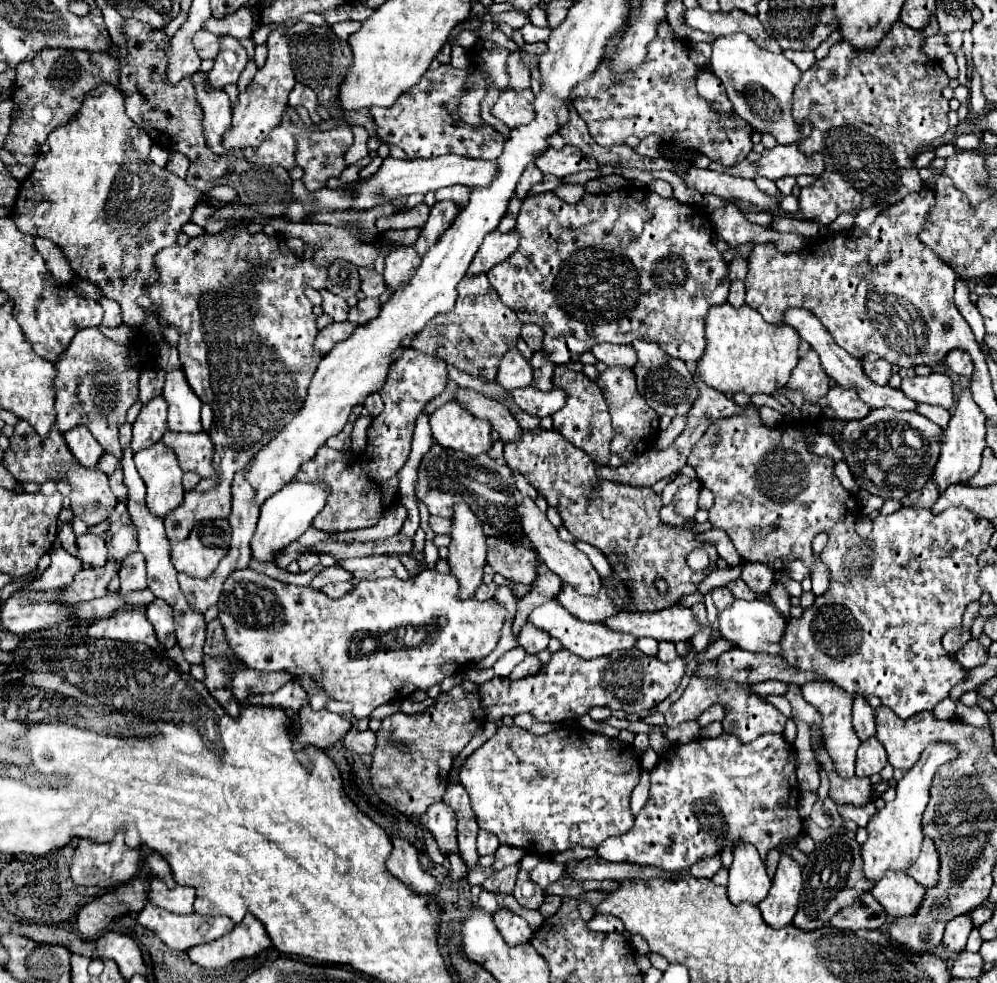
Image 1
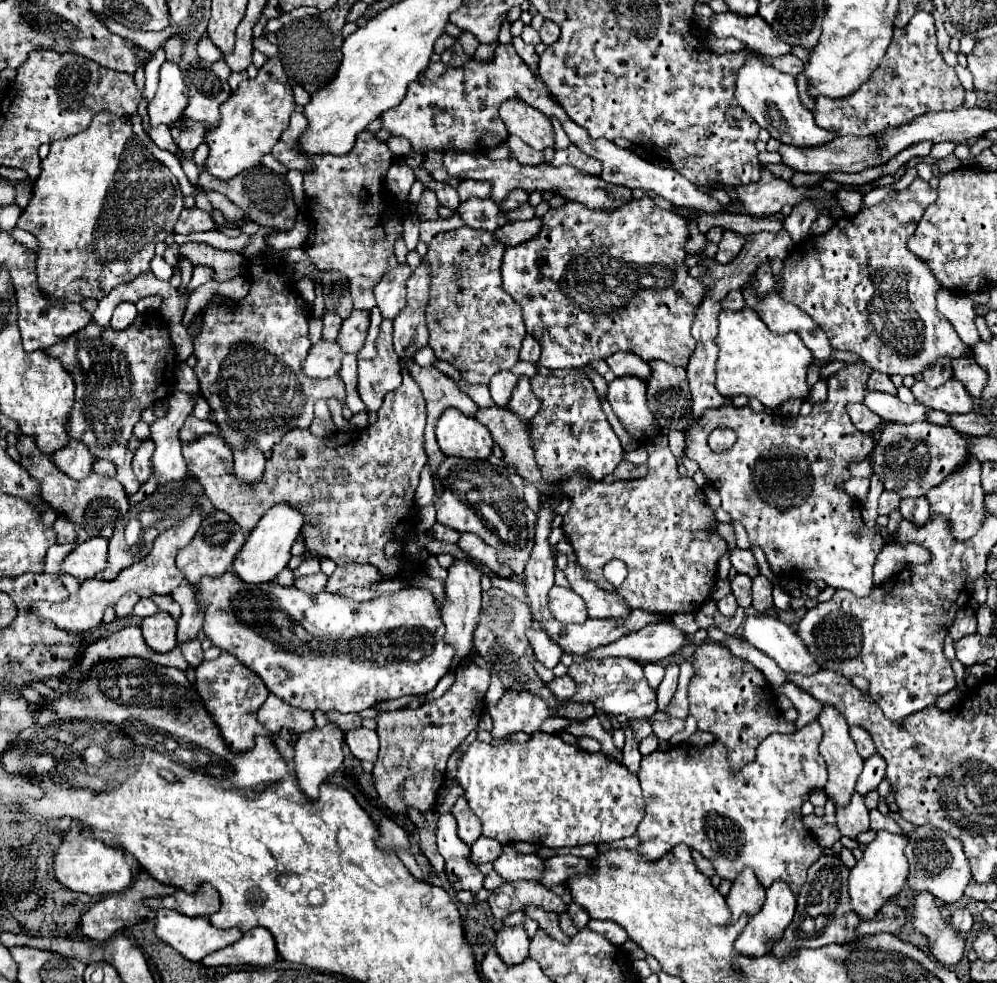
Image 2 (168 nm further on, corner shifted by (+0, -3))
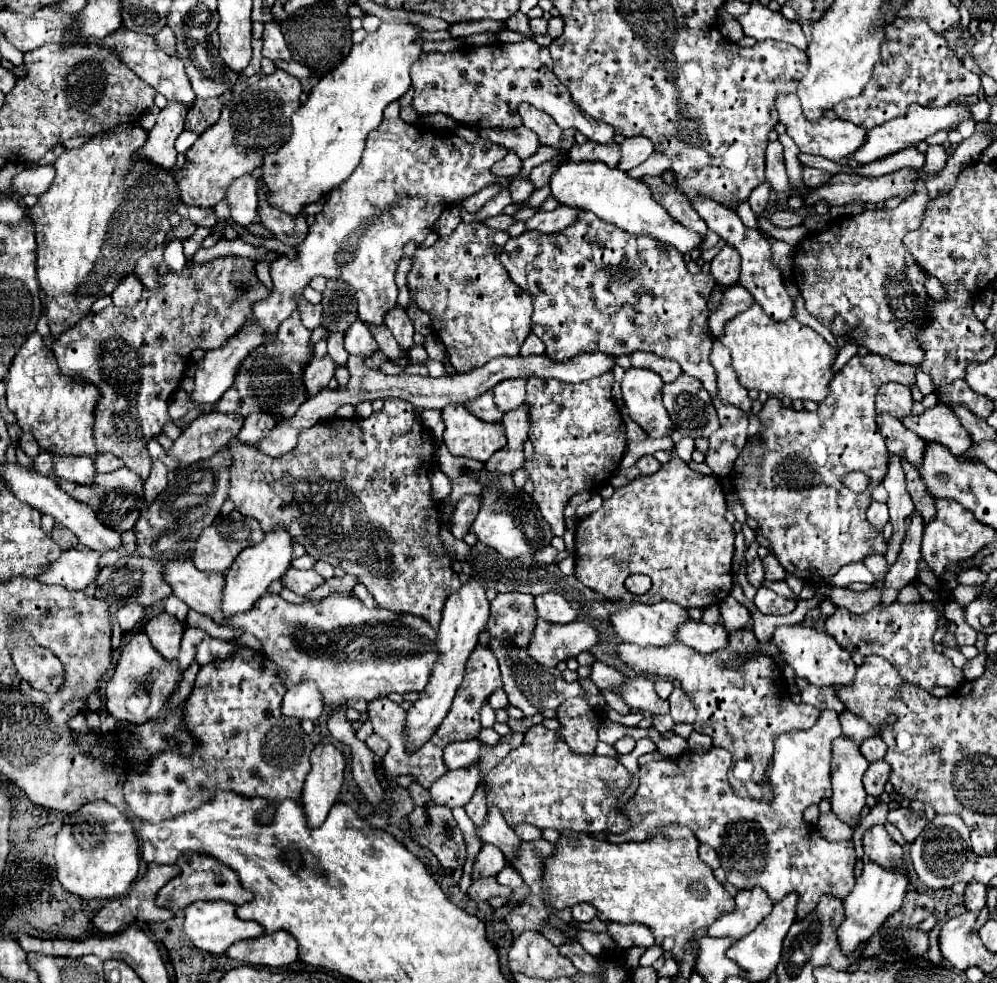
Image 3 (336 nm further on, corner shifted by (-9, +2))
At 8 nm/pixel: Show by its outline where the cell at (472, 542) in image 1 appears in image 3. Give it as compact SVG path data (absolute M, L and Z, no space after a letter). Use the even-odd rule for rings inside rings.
M471 579L459 591L447 597L435 641L435 649L439 651L439 663L435 663L435 671L431 671L431 679L427 687L423 689L423 693L419 693L419 699L407 711L405 729L403 729L407 751L417 751L419 747L423 747L423 743L431 739L431 735L437 731L439 723L447 715L451 701L459 689L459 683L463 681L465 661L471 655L473 647L477 645L479 633L487 625L487 619L489 619L489 601L485 597L485 589L475 579Z

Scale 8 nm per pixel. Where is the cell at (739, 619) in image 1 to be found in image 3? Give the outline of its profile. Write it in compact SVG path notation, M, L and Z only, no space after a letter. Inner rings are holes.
M787 625L787 627L775 629L773 641L781 649L785 663L795 669L797 677L805 677L811 685L845 687L845 685L851 685L855 679L857 665L853 663L851 655L843 651L843 647L839 647L839 643L825 631L815 631L813 627L805 627L805 625Z

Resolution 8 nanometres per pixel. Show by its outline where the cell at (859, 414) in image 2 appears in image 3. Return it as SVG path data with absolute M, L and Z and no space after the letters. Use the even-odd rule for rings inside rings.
M879 415L877 423L879 423L881 435L887 443L889 453L905 457L915 467L919 467L919 463L923 463L923 447L927 447L927 443L923 439L919 439L919 435L915 435L899 419L895 419L891 415Z

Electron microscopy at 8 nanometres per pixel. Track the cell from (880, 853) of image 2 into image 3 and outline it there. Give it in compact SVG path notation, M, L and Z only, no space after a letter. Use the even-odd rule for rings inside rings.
M871 861L865 863L863 873L855 881L853 891L843 901L845 919L839 925L839 947L843 947L845 955L855 951L855 947L859 947L859 943L865 943L883 925L883 921L901 907L903 897L907 893L907 885L909 885L909 879L903 873L887 871L881 865L871 863Z

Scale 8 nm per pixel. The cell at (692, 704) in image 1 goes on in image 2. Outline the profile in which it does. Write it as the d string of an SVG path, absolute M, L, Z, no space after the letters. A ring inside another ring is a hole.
M704 642L692 656L694 676L688 688L690 716L698 720L698 730L712 732L728 748L728 760L734 770L754 760L758 742L768 734L794 732L794 724L786 722L782 710L776 706L776 696L764 674L752 664L736 658L730 650L716 642Z

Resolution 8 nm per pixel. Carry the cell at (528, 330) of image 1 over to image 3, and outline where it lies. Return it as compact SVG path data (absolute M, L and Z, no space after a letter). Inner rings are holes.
M529 333L525 343L521 345L521 355L543 355L543 353L545 353L545 347L543 347L541 339L537 335Z

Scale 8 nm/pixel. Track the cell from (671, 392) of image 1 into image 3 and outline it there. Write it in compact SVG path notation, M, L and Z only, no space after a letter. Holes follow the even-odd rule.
M683 373L677 381L667 383L663 387L663 405L669 411L673 427L683 437L701 439L719 429L711 397L695 377Z

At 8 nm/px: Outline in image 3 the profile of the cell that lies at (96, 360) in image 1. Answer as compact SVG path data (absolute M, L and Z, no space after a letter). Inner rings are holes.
M183 217L177 227L171 227L171 231L167 233L165 243L161 243L159 247L155 247L155 251L147 251L147 255L143 255L143 259L139 259L139 263L135 265L135 275L137 275L137 277L141 279L141 283L143 283L143 299L139 299L139 303L137 303L135 307L115 307L115 305L109 305L107 309L103 309L103 311L99 311L99 313L89 313L89 315L85 315L79 323L75 323L71 329L67 329L67 331L53 343L53 353L55 353L55 359L57 359L57 363L59 363L61 371L63 371L63 375L65 375L65 371L73 371L73 377L81 377L81 379L85 379L87 383L97 385L97 389L99 389L101 395L103 395L101 401L99 401L99 405L97 405L97 409L95 409L95 441L97 441L97 451L99 451L99 453L109 451L109 453L117 455L117 457L125 463L125 467L137 471L143 479L147 479L147 475L149 475L149 471L151 471L151 457L149 457L149 451L147 451L147 443L149 443L155 435L159 435L159 433L163 431L163 427L171 421L171 417L169 417L169 413L167 413L169 399L173 397L173 393L177 391L177 387L179 387L179 383L181 383L181 379L183 379L183 369L185 369L185 361L187 361L189 353L191 353L195 347L209 347L209 345L211 345L211 347L221 347L229 337L233 337L233 335L237 333L237 329L243 325L243 321L247 321L247 317L251 315L251 305L253 305L255 301L261 301L261 299L265 299L265 297L269 295L269 289L267 289L267 287L257 279L257 275L255 275L255 263L253 263L251 259L245 259L245 257L217 257L217 259L207 261L207 263L203 263L203 265L195 265L193 259L187 259L187 265L185 265L183 271L171 271L171 269L167 267L165 259L163 259L163 251L165 251L167 243L171 243L171 241L185 241L185 239L189 239L189 237L195 233L195 229L197 229L197 225L195 225L191 219L185 219L185 217ZM239 283L245 283L245 287L247 287L243 293L237 291L237 285L239 285Z

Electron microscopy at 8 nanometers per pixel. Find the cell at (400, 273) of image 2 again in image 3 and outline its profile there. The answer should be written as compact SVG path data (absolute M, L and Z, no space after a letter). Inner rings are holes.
M393 307L387 315L385 315L385 325L389 327L389 331L393 333L395 341L399 343L399 347L403 347L403 351L409 351L415 341L413 341L413 323L407 317L407 311L401 307Z

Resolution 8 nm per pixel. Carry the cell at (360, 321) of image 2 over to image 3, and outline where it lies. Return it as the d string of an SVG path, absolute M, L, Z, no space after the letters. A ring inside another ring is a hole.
M357 319L345 333L345 349L349 355L359 355L361 359L367 359L379 349L379 345L375 343L375 339L369 333L369 329L365 327L365 323Z

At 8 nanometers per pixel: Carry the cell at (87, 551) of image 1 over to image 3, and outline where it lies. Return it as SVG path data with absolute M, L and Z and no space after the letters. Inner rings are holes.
M65 551L55 563L43 567L43 575L37 575L37 581L61 585L67 591L83 591L97 577L99 557L99 551Z

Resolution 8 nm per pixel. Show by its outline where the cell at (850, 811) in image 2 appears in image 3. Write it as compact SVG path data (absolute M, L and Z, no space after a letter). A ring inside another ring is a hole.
M875 825L871 827L863 837L865 855L883 867L903 867L903 873L907 875L907 863L905 863L905 851L901 845L897 845L891 835L885 831L885 827Z

